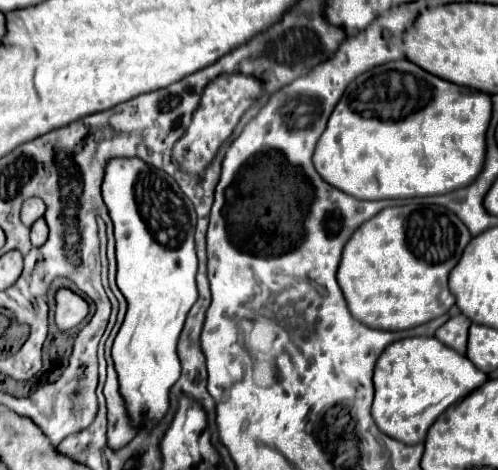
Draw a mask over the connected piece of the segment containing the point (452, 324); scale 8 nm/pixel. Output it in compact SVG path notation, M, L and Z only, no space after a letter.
M456 315L452 319L448 319L438 331L436 331L436 339L440 339L444 345L452 347L458 353L466 353L466 343L468 343L468 329L470 329L470 321L464 315Z

